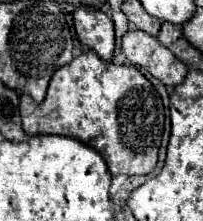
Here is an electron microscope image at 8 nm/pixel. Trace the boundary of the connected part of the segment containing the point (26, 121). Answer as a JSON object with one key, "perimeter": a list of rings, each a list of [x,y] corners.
{"perimeter":[[[88,50],[76,56],[70,64],[62,66],[50,80],[46,98],[42,104],[33,101],[30,95],[20,95],[19,112],[22,128],[26,134],[60,134],[80,140],[82,144],[100,152],[108,164],[112,176],[116,174],[150,174],[156,168],[158,148],[164,132],[164,106],[162,98],[150,80],[134,66],[116,66],[102,60],[96,52]]]}

